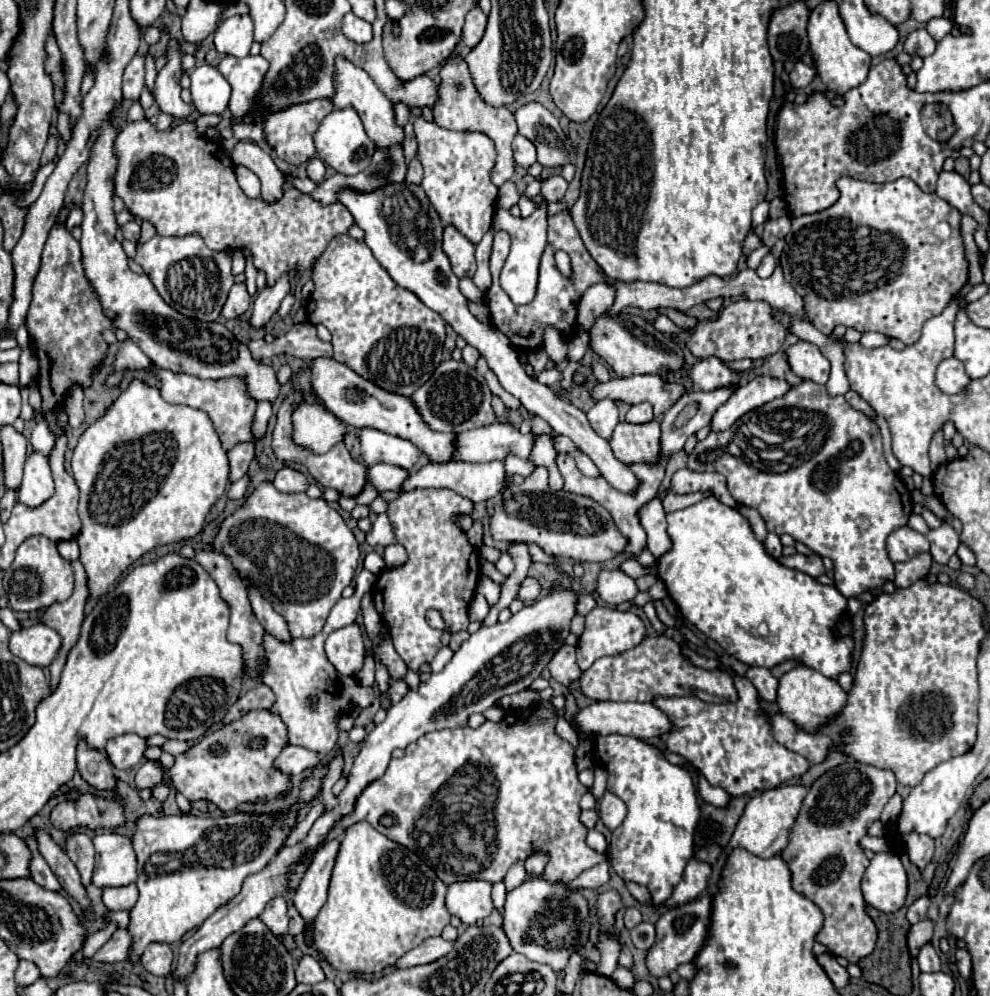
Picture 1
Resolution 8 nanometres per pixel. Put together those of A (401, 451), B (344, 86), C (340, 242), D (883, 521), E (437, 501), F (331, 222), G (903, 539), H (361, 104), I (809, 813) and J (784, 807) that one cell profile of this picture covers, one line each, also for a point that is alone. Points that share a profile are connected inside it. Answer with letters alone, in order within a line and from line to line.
A
B H
C
D
E
F
G
I
J

